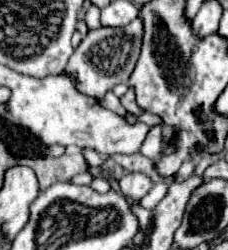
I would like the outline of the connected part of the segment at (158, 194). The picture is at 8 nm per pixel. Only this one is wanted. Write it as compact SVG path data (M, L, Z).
M157 183L139 203L141 203L145 209L153 209L153 207L165 197L165 193L167 193L167 183Z

